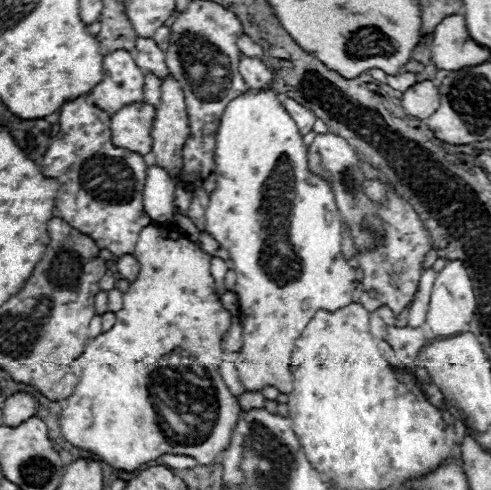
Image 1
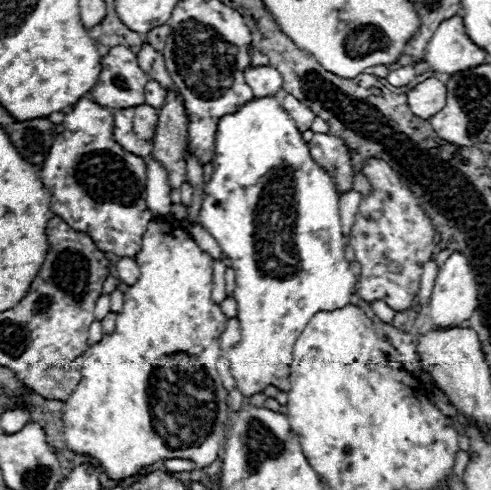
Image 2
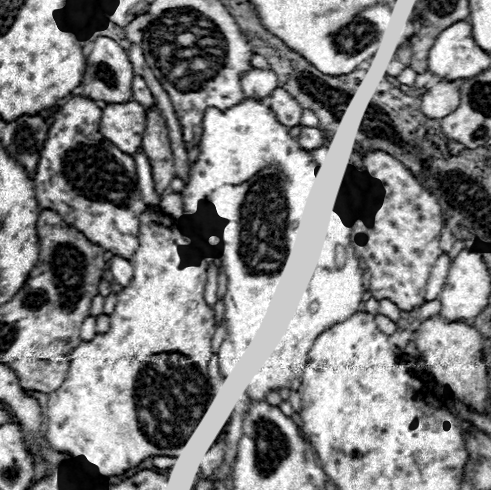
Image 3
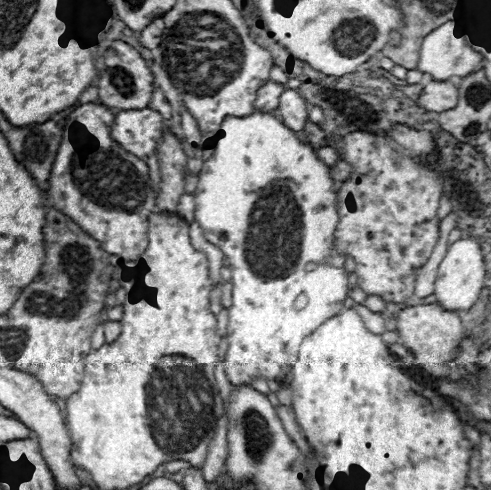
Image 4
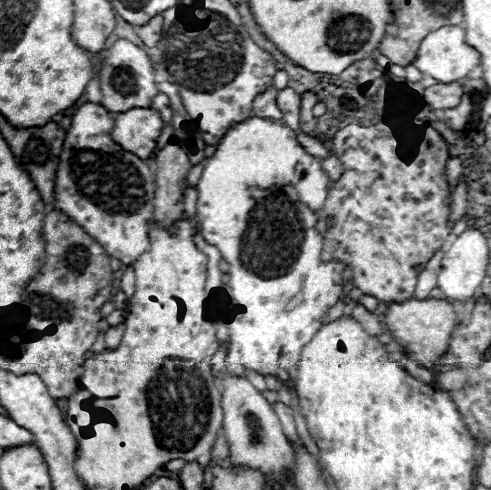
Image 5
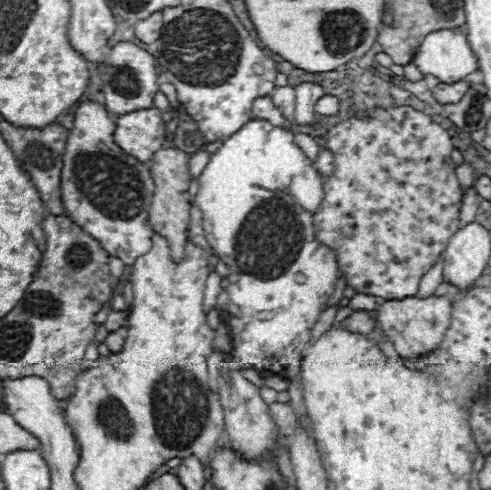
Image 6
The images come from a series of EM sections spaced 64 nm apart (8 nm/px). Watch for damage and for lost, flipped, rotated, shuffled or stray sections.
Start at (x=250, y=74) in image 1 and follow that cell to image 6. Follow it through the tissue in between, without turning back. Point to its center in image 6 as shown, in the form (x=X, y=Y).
(x=263, y=109)

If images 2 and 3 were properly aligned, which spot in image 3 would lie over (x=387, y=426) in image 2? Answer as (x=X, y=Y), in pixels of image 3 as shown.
(x=391, y=427)

